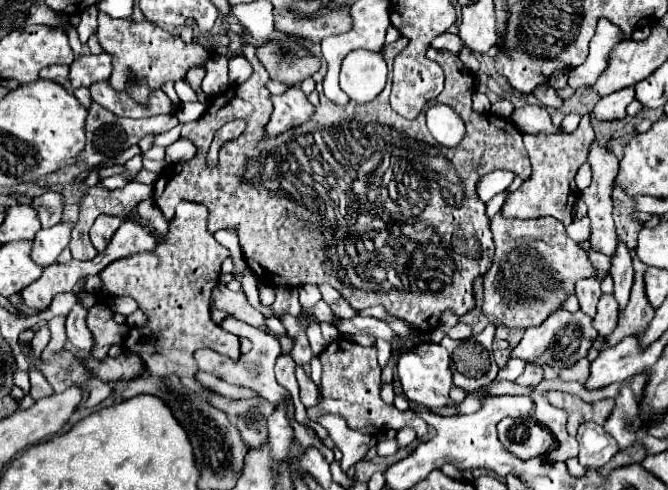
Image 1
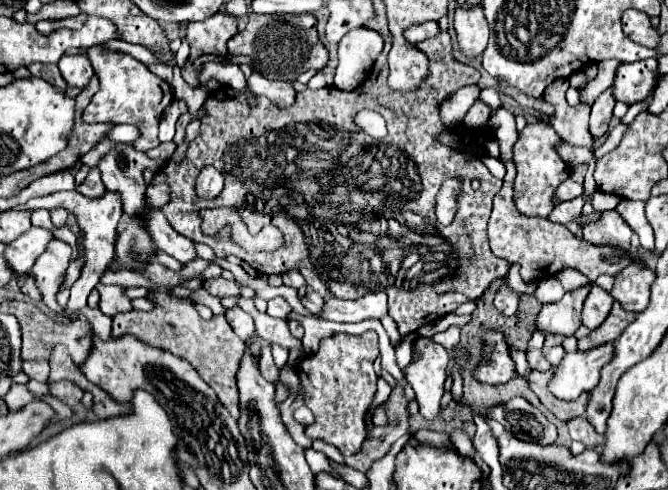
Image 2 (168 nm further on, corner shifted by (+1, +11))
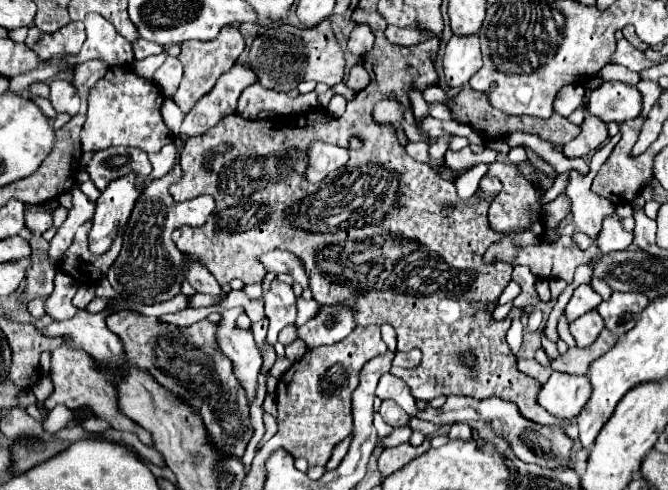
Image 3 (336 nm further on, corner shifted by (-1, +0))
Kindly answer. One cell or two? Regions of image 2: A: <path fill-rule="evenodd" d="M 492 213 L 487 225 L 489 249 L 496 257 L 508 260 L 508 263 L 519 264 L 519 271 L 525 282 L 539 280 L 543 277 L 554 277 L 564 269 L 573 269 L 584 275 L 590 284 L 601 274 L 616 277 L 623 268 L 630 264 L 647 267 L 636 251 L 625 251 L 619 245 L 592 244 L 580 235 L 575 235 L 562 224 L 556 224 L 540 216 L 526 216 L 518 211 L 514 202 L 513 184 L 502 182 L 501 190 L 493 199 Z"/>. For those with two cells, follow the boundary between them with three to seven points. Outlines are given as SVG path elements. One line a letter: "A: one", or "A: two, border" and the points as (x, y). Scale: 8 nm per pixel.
A: one

